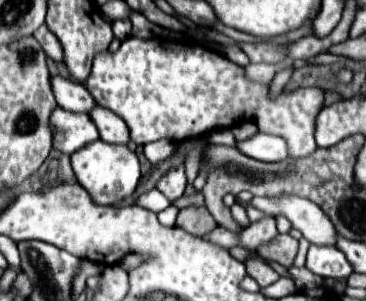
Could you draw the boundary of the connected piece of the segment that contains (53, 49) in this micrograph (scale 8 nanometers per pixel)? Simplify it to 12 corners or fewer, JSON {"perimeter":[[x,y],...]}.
{"perimeter":[[45,23],[35,31],[35,39],[47,57],[63,61],[59,39]]}

